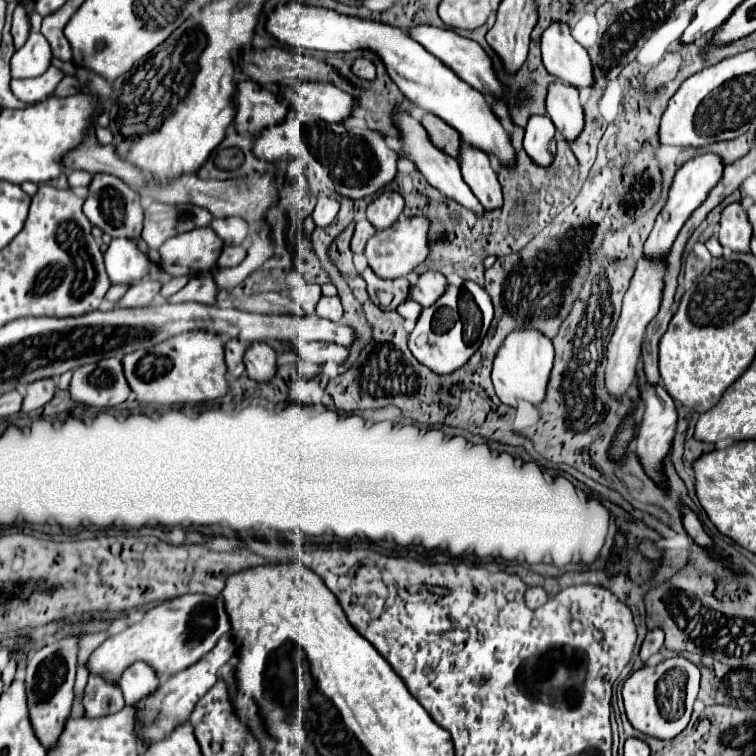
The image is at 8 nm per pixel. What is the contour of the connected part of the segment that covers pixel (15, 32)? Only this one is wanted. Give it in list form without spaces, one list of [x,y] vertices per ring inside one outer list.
[[[17,5],[15,7],[15,13],[13,13],[13,27],[11,27],[11,35],[13,35],[13,41],[15,41],[15,49],[19,49],[19,45],[23,45],[27,41],[29,31],[31,31],[29,15],[27,15],[27,11],[25,11],[23,5]]]

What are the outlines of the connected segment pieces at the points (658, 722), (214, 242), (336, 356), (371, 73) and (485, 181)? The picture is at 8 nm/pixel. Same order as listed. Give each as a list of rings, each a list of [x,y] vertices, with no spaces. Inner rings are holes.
[[[675,657],[675,659],[667,659],[667,661],[659,663],[657,667],[643,667],[643,669],[639,669],[639,671],[635,671],[635,673],[625,681],[625,685],[623,685],[625,713],[627,713],[629,723],[631,723],[637,731],[641,731],[641,733],[645,733],[645,735],[651,735],[651,737],[657,737],[657,739],[673,739],[673,737],[679,735],[679,733],[685,729],[685,725],[689,723],[689,717],[685,717],[685,715],[679,717],[679,719],[675,719],[675,721],[667,721],[667,719],[661,717],[661,711],[659,711],[659,707],[657,707],[655,685],[657,685],[657,681],[659,681],[669,669],[673,669],[675,665],[677,665],[677,657]]]
[[[211,227],[179,233],[161,245],[161,269],[173,277],[203,275],[217,265],[221,251],[223,241],[217,237],[217,233],[213,233]]]
[[[319,341],[319,343],[299,343],[295,347],[297,355],[301,361],[311,361],[311,363],[341,363],[347,357],[347,349],[343,345],[335,345],[335,343],[327,343],[327,341]]]
[[[359,57],[359,59],[355,59],[355,63],[353,63],[353,73],[355,73],[357,77],[361,77],[361,79],[373,79],[373,77],[375,77],[375,65],[373,65],[373,61],[367,59],[367,57]]]
[[[461,149],[459,163],[465,183],[471,187],[471,191],[481,201],[481,205],[487,211],[501,209],[503,205],[501,185],[497,181],[497,173],[491,169],[487,153],[479,149]]]

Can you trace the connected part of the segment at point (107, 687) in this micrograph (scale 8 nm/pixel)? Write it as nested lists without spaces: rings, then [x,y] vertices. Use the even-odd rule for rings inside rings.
[[[91,675],[85,687],[83,707],[85,707],[85,717],[105,717],[115,711],[121,711],[125,707],[125,699],[117,685],[105,683],[103,679]]]

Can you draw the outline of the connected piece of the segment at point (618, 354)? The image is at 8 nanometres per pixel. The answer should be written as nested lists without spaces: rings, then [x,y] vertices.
[[[643,257],[639,259],[637,263],[637,269],[635,269],[635,275],[631,279],[631,285],[625,293],[625,299],[623,299],[623,311],[621,311],[621,317],[617,321],[617,327],[615,327],[615,333],[609,341],[609,347],[607,347],[607,371],[605,371],[605,381],[607,381],[607,389],[613,397],[621,397],[631,385],[633,385],[633,379],[635,379],[635,369],[639,365],[639,359],[641,359],[641,343],[643,343],[643,333],[645,333],[645,327],[649,325],[649,321],[657,315],[659,311],[659,301],[661,301],[661,289],[663,289],[663,275],[665,271],[665,263],[651,263],[651,261],[643,261]]]

